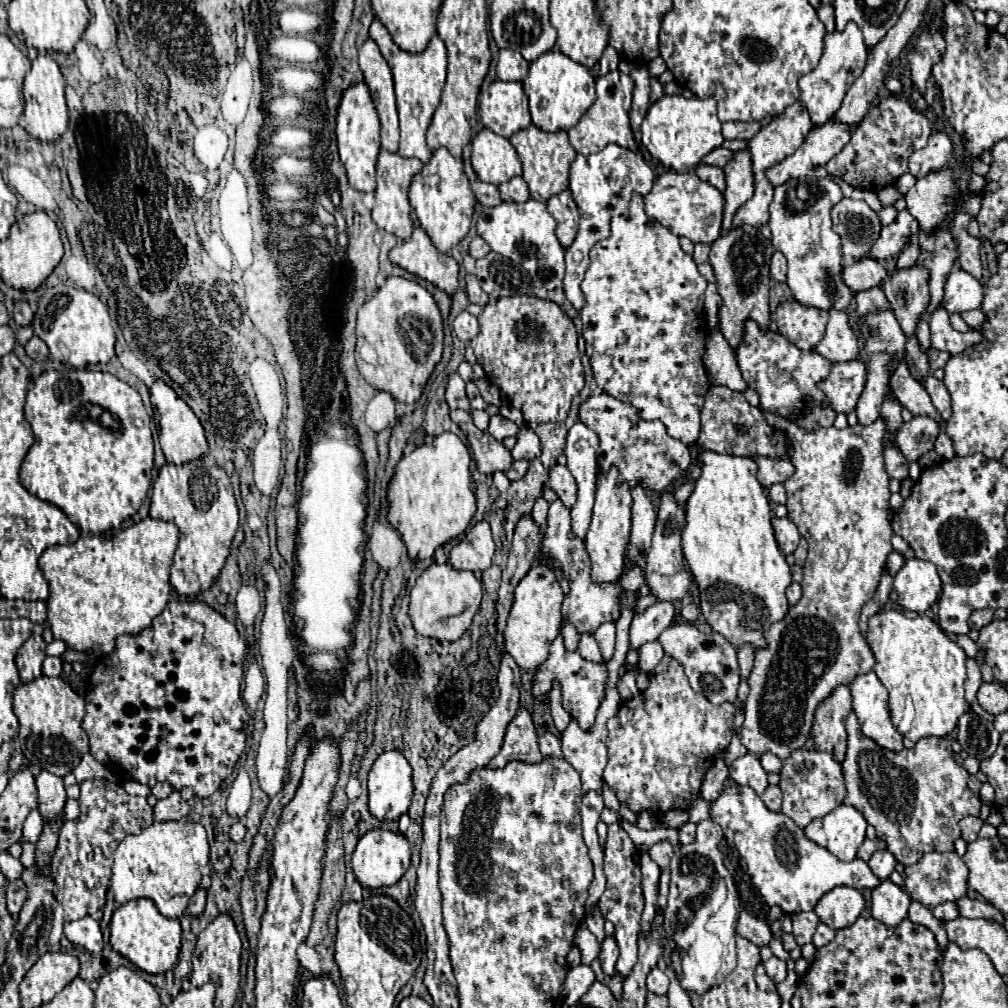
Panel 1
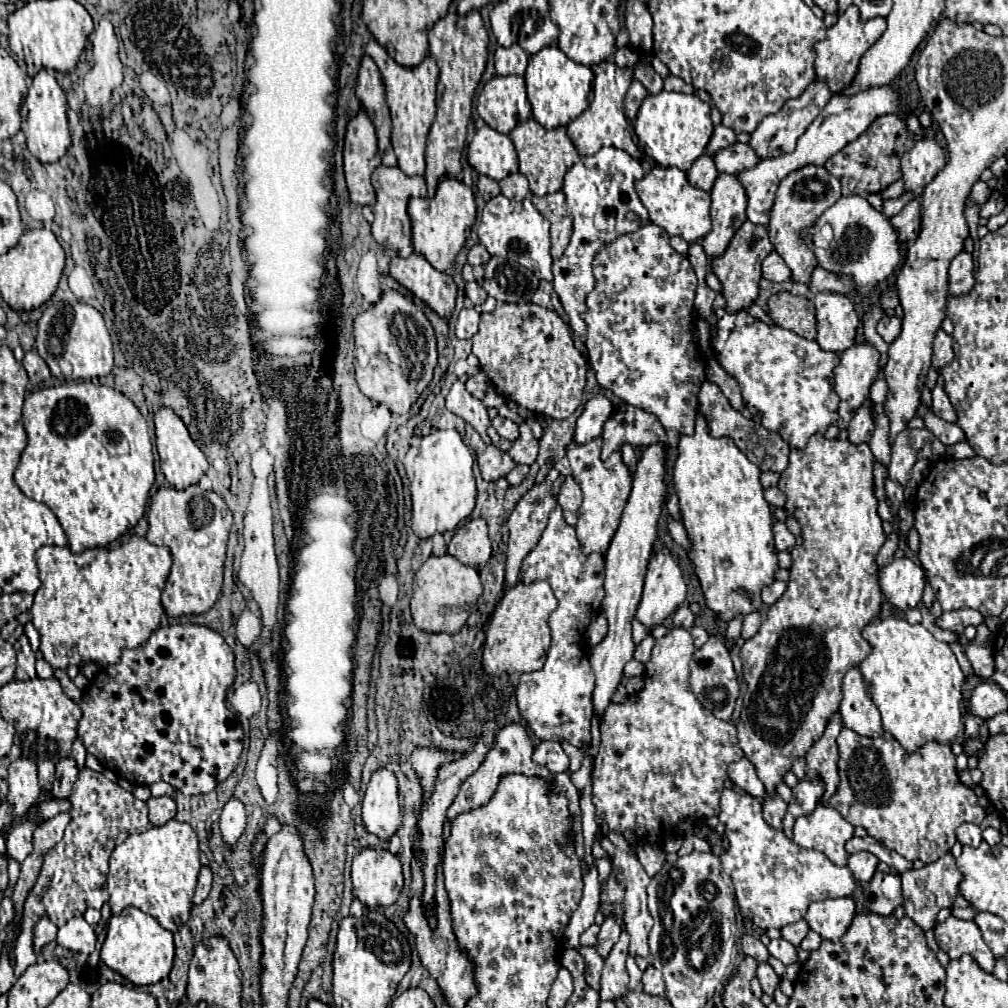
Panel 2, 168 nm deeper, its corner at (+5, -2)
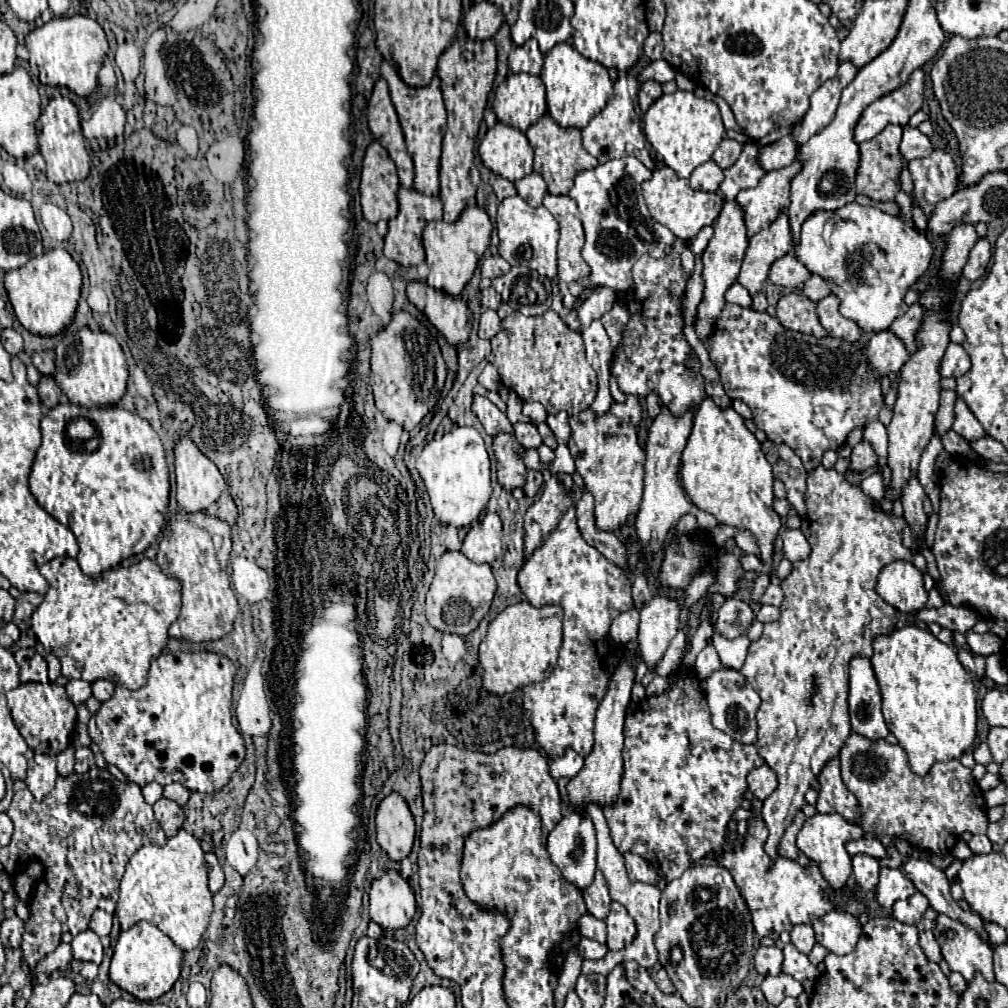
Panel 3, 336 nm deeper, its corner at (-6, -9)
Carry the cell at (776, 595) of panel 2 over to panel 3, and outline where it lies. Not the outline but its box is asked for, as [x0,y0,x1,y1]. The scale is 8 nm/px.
[760,584,784,606]

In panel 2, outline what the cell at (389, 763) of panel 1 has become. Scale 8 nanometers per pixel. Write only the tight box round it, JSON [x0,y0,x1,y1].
[363,767,401,839]

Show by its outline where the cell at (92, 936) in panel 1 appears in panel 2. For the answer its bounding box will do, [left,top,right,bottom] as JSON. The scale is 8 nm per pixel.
[57,917,95,955]

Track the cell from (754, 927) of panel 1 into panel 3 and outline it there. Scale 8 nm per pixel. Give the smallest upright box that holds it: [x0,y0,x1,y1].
[754,946,782,976]

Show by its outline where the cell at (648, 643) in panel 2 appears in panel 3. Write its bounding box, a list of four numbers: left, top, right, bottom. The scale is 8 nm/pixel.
[656,626,690,676]

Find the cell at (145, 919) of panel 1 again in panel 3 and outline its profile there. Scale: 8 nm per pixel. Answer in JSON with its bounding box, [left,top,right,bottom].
[110,922,182,1000]

